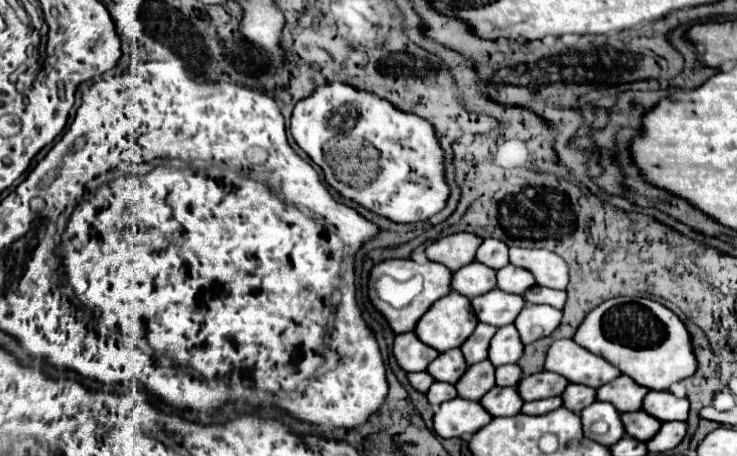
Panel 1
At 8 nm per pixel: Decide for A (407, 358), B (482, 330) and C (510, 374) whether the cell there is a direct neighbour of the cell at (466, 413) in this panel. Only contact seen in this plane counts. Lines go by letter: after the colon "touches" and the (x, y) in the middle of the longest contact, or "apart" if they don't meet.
A: apart
B: apart
C: apart

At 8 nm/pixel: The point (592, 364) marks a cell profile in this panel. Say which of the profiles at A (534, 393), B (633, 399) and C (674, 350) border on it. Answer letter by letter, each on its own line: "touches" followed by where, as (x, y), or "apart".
A: touches (558, 373)
B: touches (609, 381)
C: touches (597, 355)

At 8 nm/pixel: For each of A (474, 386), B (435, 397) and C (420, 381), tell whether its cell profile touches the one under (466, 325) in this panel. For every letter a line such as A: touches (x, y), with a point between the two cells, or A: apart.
A: apart
B: apart
C: apart

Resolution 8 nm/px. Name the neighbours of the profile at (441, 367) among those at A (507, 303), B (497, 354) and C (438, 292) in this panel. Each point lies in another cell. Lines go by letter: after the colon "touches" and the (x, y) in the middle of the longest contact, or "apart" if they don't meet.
A: apart
B: apart
C: apart

